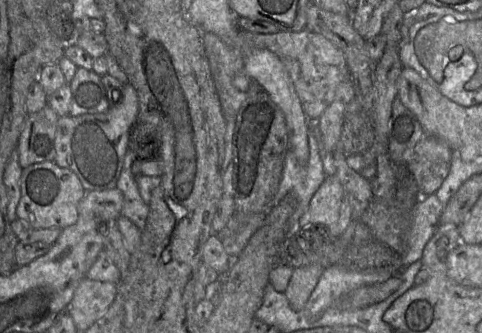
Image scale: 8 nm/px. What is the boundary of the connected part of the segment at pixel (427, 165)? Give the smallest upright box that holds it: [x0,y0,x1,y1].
[388,98,453,196]

